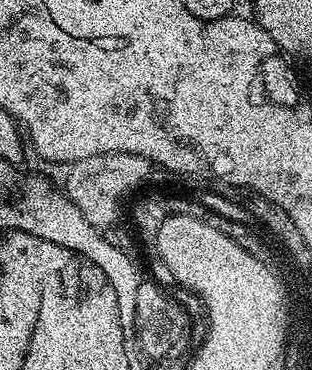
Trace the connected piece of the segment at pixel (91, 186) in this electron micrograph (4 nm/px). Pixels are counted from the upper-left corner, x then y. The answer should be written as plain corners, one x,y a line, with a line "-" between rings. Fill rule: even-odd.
104,153
91,155
91,159
72,162
68,166
69,174
65,177
63,192
75,207
83,213
83,219
99,230
104,230
109,224
121,221
121,204
132,189
137,189
149,177
151,162
143,155
130,153

